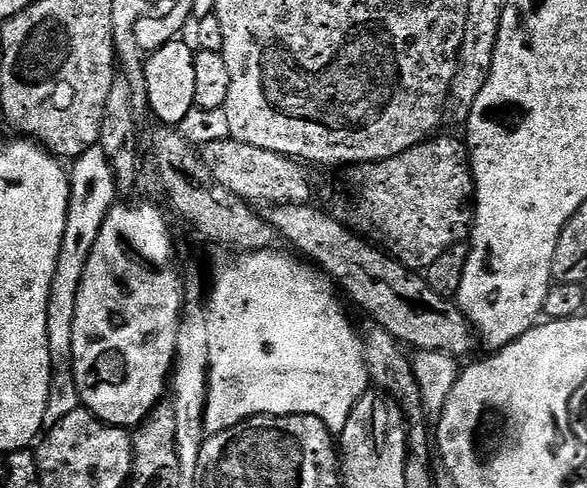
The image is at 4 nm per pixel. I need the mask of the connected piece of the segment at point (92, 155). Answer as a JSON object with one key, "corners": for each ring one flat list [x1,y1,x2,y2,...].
{"corners":[[97,146,85,150,85,154,74,157,72,164,75,165,70,165,69,168,71,193,65,222,65,238,61,238,61,254,57,254,57,270,53,274,53,286,49,290,47,307,51,359,49,402,45,402,43,419,44,425,47,426,61,422,65,414,73,414,73,410,81,407,73,370,73,318,77,314,77,294,81,278,85,274,85,262,89,262,89,254,93,254,93,246,97,243,97,234,101,234,105,218,117,203,115,172,111,168,109,158,105,158,105,150]]}

